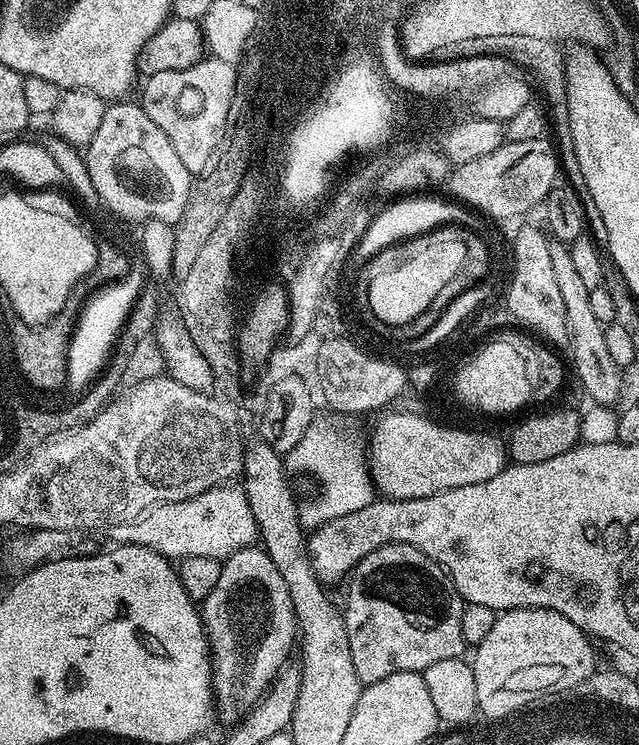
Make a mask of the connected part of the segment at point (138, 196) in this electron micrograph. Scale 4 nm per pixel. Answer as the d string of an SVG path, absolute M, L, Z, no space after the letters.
M112 102L94 138L88 143L86 159L90 179L99 196L99 203L124 220L145 222L160 219L172 224L186 210L194 181L193 173L182 166L170 138L150 122L150 114L139 103Z

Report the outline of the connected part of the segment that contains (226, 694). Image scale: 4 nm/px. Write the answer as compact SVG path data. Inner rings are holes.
M253 546L251 548L243 548L234 554L227 556L222 561L222 574L218 577L218 583L215 584L214 590L210 590L210 594L204 601L200 608L200 621L204 624L204 637L208 639L208 646L212 654L212 686L214 689L214 708L222 719L228 723L228 726L235 725L237 722L244 719L256 703L263 698L264 693L267 692L272 681L284 667L289 663L288 655L293 655L294 645L298 640L298 629L296 627L296 607L290 602L290 590L286 590L286 582L282 578L282 574L278 574L278 566L274 566L274 562L268 557L268 553L264 551L263 547Z

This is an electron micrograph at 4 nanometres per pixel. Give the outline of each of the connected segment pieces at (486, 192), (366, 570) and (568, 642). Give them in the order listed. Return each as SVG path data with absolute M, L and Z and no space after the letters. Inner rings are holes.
M541 138L526 142L508 140L500 144L498 150L459 165L449 177L446 188L457 201L485 217L512 220L526 215L535 204L543 205L549 190L557 183L558 153L551 139Z
M409 544L382 546L356 563L347 584L348 597L342 603L342 611L346 638L350 638L350 659L354 661L354 670L358 673L361 685L382 682L382 678L399 672L423 674L426 666L434 666L434 662L465 655L466 645L462 638L464 600L452 585L448 573L429 556L422 554L422 550Z
M515 608L509 612L499 613L486 638L482 638L482 642L475 645L473 652L476 653L470 656L470 663L474 670L474 683L478 690L476 706L479 715L484 718L493 715L499 720L500 713L516 708L516 705L521 704L521 701L531 697L537 691L568 691L578 686L597 667L591 643L593 644L593 641L588 633L574 626L570 618L554 610Z

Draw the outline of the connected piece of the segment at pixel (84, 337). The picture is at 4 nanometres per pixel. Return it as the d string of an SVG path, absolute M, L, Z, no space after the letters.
M140 262L133 263L122 279L105 284L89 296L80 319L76 321L76 330L72 333L72 341L68 347L67 391L83 393L104 372L128 316L143 293L144 274L146 275L145 265Z

